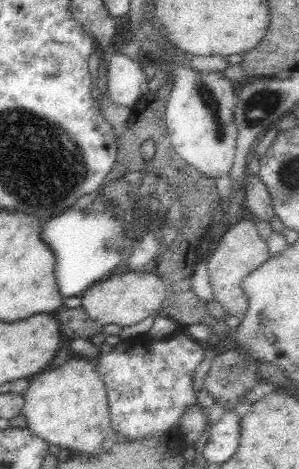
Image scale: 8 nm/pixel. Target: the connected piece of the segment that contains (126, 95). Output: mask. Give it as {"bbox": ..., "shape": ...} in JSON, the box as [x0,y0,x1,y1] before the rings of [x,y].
{"bbox":[107,50,143,109],"shape":[[[121,50],[116,53],[111,51],[108,54],[108,59],[107,89],[109,89],[110,99],[115,105],[133,109],[140,104],[143,97],[141,67],[127,54],[122,54]]]}

